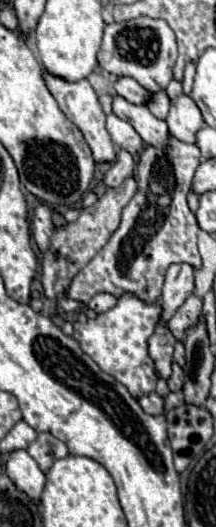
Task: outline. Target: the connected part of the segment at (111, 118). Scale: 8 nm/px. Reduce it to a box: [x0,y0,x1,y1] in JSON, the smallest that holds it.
[107,114,145,154]

